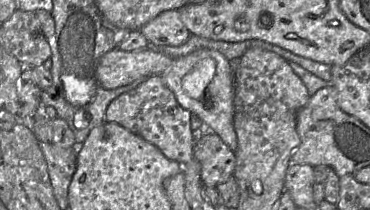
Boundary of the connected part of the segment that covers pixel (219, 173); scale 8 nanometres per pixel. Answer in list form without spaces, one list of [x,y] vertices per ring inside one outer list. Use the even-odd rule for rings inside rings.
[[[208,129],[195,135],[193,156],[201,165],[201,182],[216,187],[233,176],[235,154],[219,135]]]

